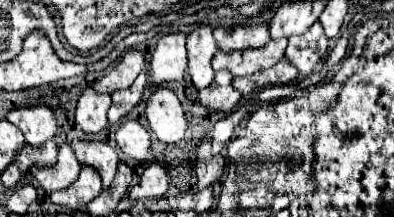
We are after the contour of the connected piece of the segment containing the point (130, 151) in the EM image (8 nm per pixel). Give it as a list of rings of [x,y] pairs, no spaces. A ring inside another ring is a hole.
[[[124,119],[120,127],[116,127],[116,143],[126,155],[136,161],[150,159],[150,133],[136,119]]]

